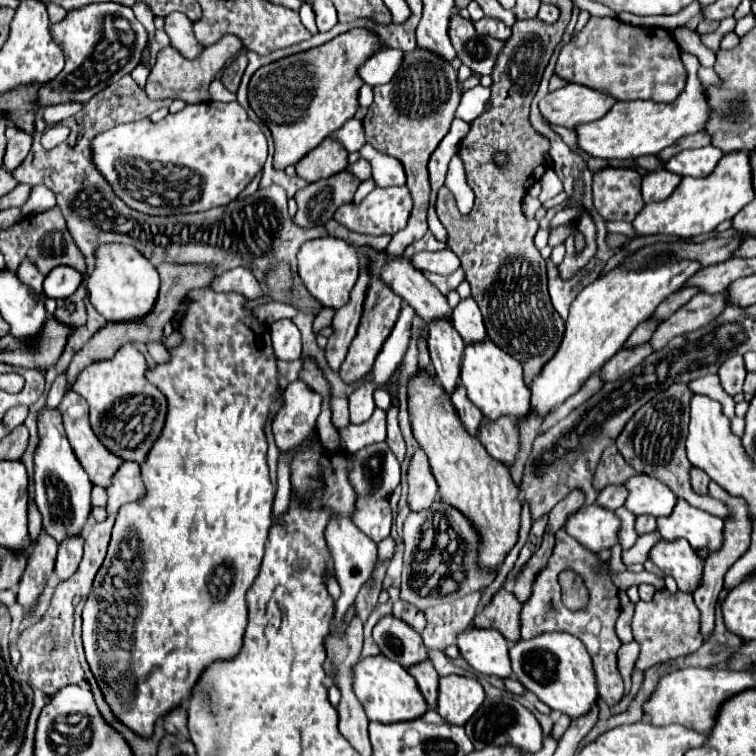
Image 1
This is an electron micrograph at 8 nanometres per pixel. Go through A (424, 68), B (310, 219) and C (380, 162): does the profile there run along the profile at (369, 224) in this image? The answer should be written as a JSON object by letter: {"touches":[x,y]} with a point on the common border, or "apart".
{"A":{"touches":[409,213]},"B":{"touches":[341,206]},"C":{"touches":[390,186]}}

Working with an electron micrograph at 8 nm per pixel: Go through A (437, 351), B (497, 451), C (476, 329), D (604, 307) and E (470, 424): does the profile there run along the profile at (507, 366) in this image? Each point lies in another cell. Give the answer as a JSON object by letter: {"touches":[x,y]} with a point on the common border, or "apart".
{"A":{"touches":[461,363]},"B":{"touches":[499,419]},"C":{"touches":[476,343]},"D":{"touches":[530,398]},"E":{"touches":[471,401]}}

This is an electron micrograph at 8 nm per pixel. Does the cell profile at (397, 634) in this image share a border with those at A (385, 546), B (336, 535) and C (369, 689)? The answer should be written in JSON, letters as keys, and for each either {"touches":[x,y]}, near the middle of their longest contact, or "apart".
{"A":"apart","B":"apart","C":{"touches":[394,661]}}

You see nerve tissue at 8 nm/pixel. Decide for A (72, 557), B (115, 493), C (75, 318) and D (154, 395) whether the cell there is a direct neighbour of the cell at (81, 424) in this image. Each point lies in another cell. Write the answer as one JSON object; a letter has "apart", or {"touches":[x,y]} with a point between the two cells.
{"A":"apart","B":{"touches":[114,475]},"C":"apart","D":{"touches":[93,429]}}

